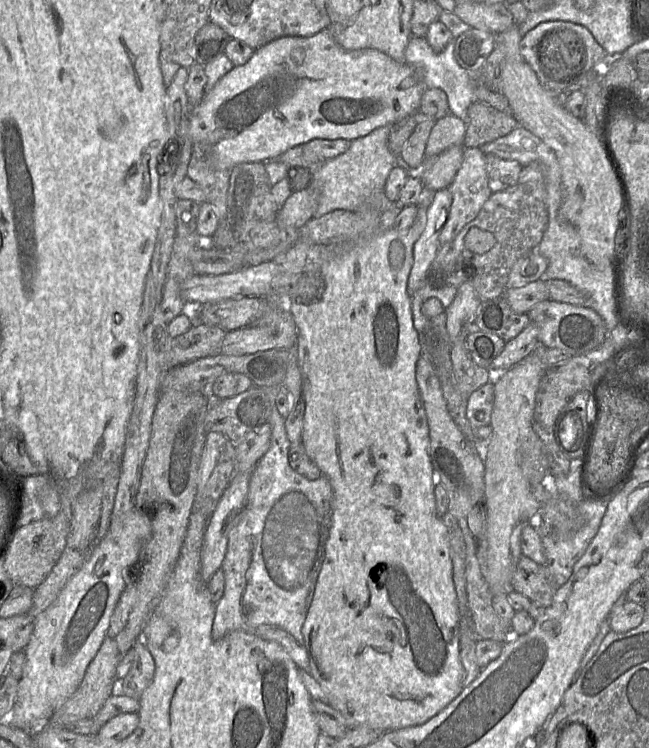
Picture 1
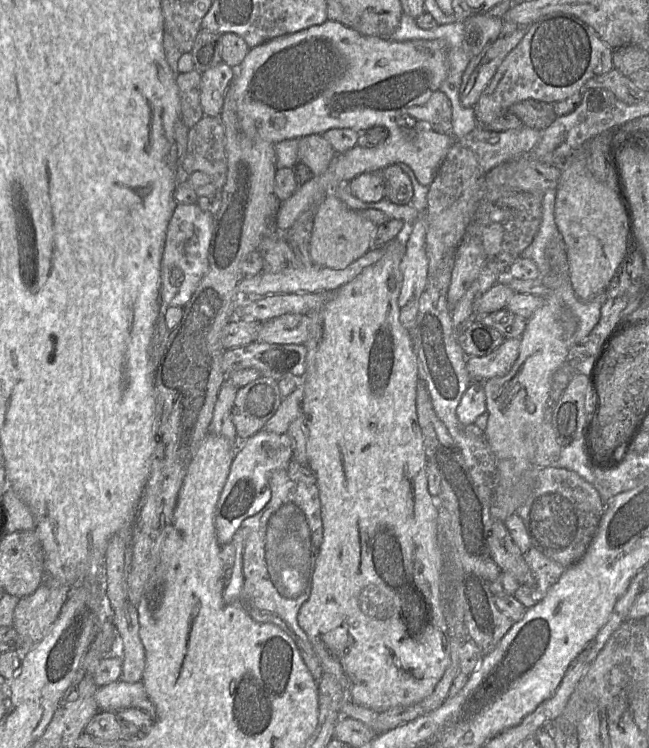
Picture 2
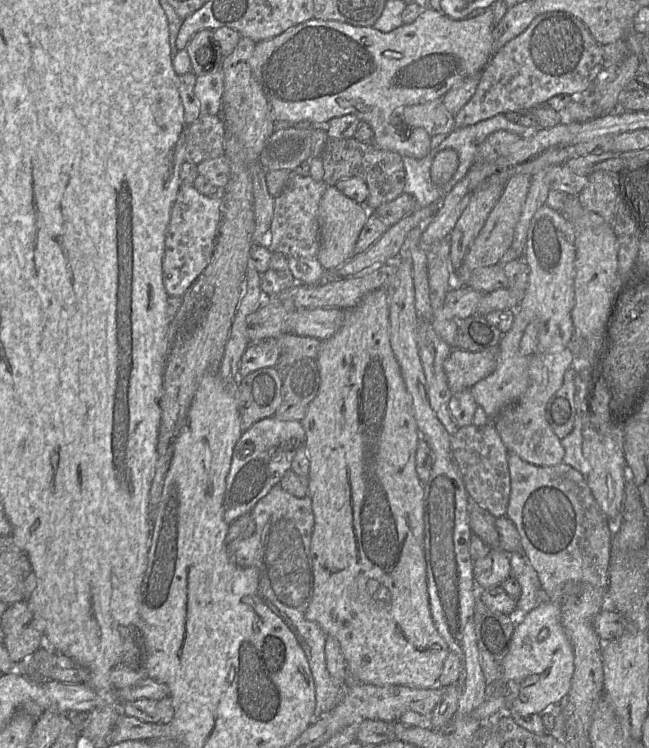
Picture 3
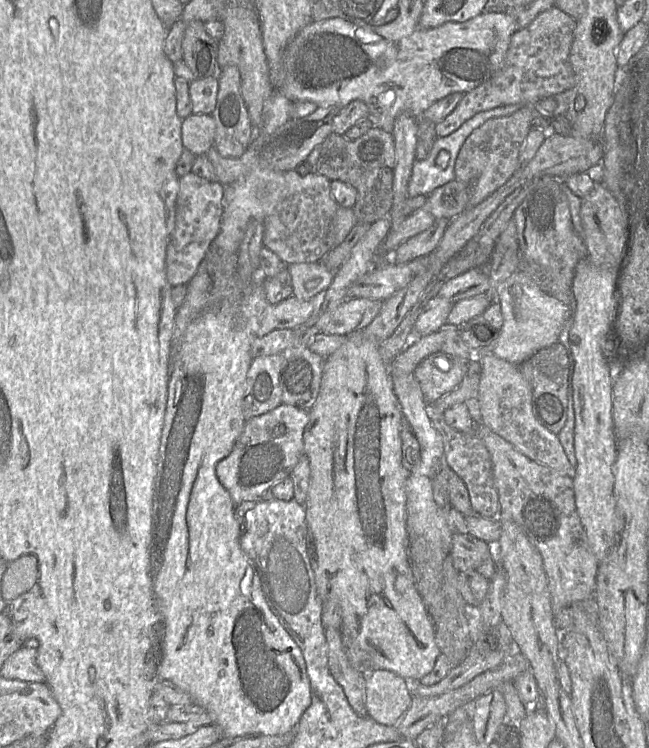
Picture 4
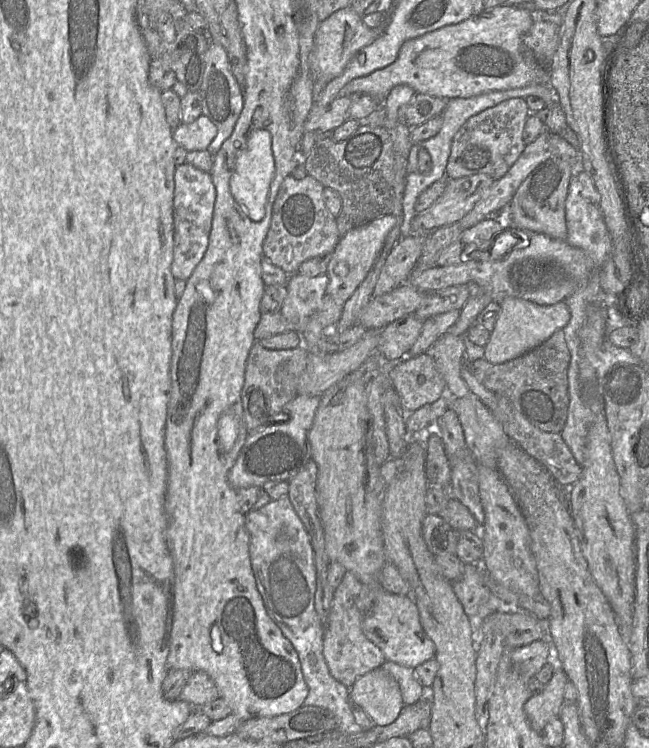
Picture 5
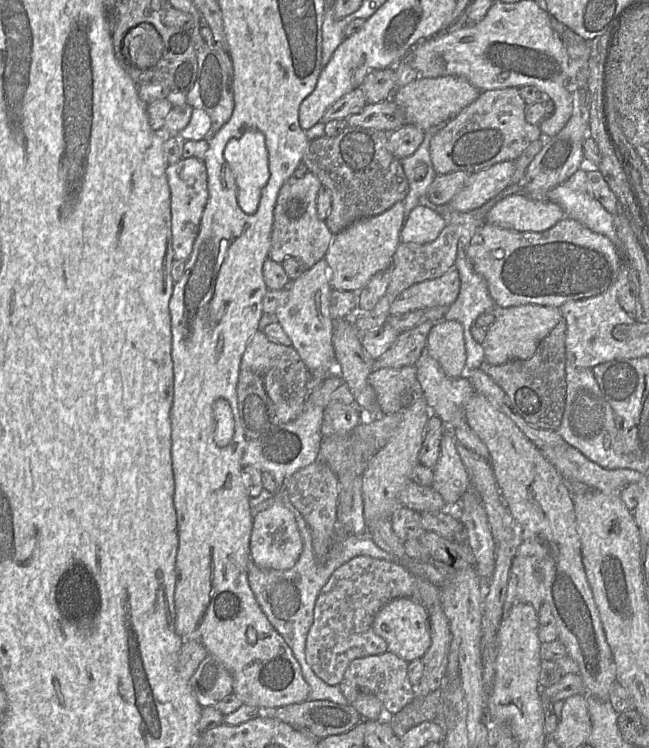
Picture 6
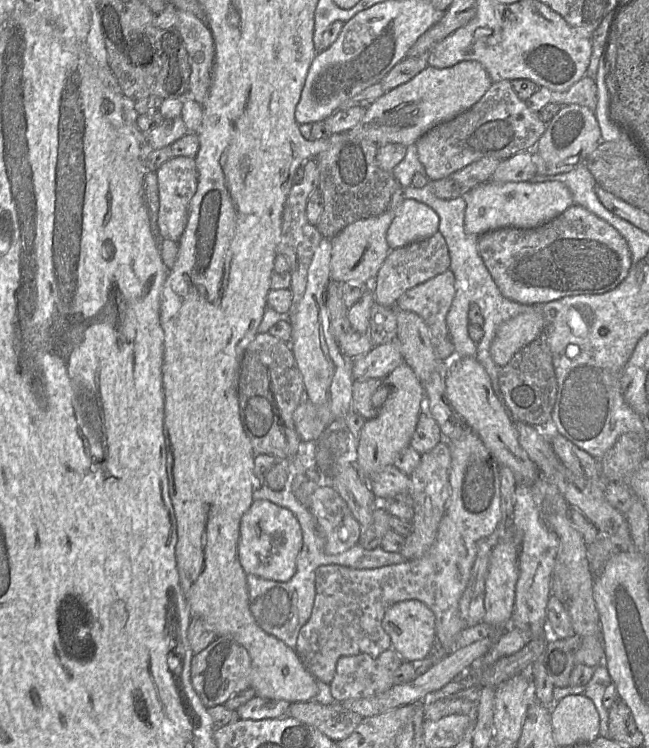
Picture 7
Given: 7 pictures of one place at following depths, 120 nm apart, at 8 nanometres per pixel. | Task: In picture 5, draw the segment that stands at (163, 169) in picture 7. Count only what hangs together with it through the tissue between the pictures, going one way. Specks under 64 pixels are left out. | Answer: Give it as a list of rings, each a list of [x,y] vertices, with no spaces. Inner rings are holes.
[[[188,163],[176,166],[174,183],[171,273],[175,279],[187,281],[203,258],[208,246],[216,191],[211,174],[201,171]]]

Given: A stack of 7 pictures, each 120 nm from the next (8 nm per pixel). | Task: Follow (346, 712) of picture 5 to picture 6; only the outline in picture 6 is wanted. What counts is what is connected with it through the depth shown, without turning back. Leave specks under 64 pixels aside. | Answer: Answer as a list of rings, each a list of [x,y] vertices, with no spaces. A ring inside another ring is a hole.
[[[277,492],[274,497],[268,499],[252,509],[252,518],[275,502],[280,502],[293,514],[302,538],[303,549],[296,564],[287,570],[270,570],[257,566],[251,559],[248,562],[248,581],[251,590],[268,621],[282,636],[291,648],[293,655],[300,664],[302,675],[310,687],[307,701],[327,700],[340,705],[348,705],[347,699],[342,694],[339,686],[330,686],[320,679],[312,670],[305,656],[307,634],[313,623],[314,608],[317,597],[328,581],[331,574],[342,564],[358,556],[368,556],[376,559],[395,561],[395,559],[366,535],[363,537],[345,536],[337,542],[333,542],[325,561],[320,562],[313,550],[312,535],[309,526],[299,510],[290,506],[287,497]]]

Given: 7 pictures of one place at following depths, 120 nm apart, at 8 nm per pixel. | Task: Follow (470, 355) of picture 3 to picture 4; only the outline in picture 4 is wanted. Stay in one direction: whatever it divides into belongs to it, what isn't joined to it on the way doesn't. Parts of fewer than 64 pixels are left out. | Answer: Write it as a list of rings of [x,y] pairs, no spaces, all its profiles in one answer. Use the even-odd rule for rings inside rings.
[[[436,352],[421,361],[413,371],[427,404],[456,389],[468,372],[469,360]]]

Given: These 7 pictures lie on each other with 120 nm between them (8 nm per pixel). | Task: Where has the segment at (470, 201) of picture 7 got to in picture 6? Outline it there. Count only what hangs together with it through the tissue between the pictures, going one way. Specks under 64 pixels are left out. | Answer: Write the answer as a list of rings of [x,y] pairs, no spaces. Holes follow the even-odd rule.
[[[518,192],[496,203],[484,222],[516,231],[542,232],[564,217],[565,213],[557,203],[533,200],[523,192]]]

